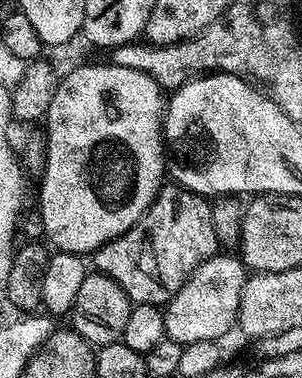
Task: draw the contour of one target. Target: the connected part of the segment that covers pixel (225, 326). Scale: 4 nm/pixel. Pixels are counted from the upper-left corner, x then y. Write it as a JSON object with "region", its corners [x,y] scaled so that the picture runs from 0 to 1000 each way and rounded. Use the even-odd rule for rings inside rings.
{"region":[[[712,675],[689,683],[583,770],[570,794],[543,810],[543,865],[560,899],[613,915],[652,899],[722,902],[765,868],[778,868],[788,847],[795,770],[808,770],[808,749],[821,712],[785,677]]]}

